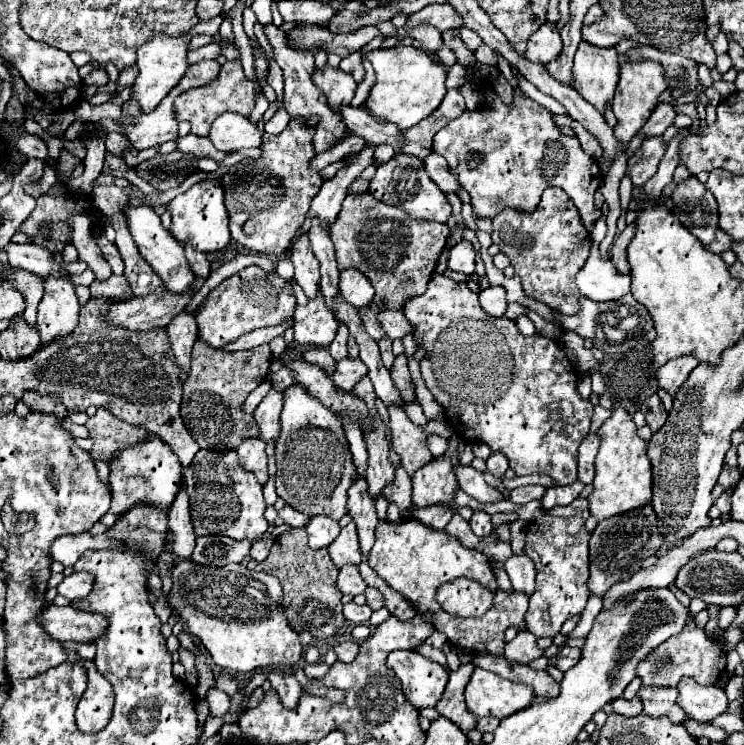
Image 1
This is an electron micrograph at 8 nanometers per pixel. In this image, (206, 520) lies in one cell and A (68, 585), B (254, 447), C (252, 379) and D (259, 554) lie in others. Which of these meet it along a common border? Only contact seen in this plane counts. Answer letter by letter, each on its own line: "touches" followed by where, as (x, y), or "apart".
A: apart
B: touches (246, 468)
C: touches (218, 449)
D: touches (261, 537)

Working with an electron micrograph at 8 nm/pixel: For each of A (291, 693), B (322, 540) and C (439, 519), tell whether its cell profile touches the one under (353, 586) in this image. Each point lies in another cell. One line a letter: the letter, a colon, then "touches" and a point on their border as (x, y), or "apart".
A: apart
B: apart
C: apart

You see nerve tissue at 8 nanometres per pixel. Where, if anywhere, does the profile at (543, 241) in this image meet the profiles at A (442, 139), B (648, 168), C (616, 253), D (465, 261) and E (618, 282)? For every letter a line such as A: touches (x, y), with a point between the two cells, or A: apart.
A: touches (539, 201)
B: apart
C: apart
D: apart
E: touches (579, 271)

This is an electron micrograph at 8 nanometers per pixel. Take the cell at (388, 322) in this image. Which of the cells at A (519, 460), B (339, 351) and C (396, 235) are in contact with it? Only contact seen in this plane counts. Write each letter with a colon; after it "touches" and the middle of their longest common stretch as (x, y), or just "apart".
A: touches (408, 321)
B: apart
C: touches (390, 309)

